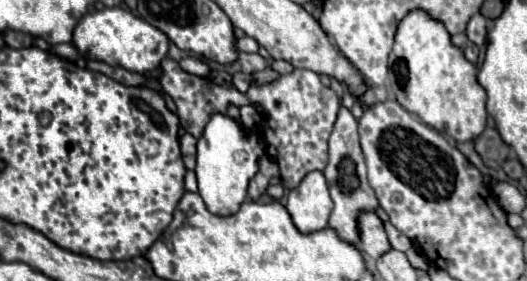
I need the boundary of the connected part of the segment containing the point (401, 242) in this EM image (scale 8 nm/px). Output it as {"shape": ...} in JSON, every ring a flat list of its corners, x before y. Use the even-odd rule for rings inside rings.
{"shape":[[384,222,384,230,386,230,386,236,388,236,388,242,390,242,390,246,394,248,394,250,400,250,400,252,406,252,410,246,412,246,412,242,404,236,404,234,398,234,398,230,390,224,390,222]]}

